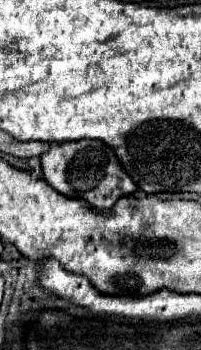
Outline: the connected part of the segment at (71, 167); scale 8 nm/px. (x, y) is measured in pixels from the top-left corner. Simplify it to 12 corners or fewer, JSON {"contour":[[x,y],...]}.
{"contour":[[101,140],[51,144],[43,180],[69,198],[109,208],[135,192]]}

